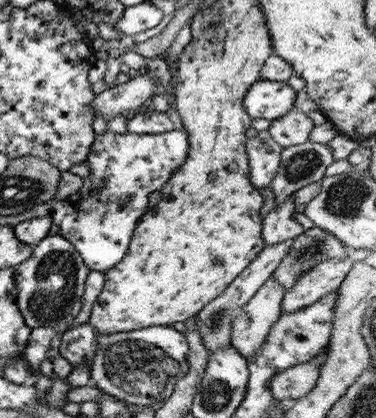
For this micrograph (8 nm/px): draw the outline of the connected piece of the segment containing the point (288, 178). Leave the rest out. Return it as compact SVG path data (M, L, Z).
M307 142L283 148L279 171L271 183L276 204L281 204L298 189L322 180L334 161L328 144Z

